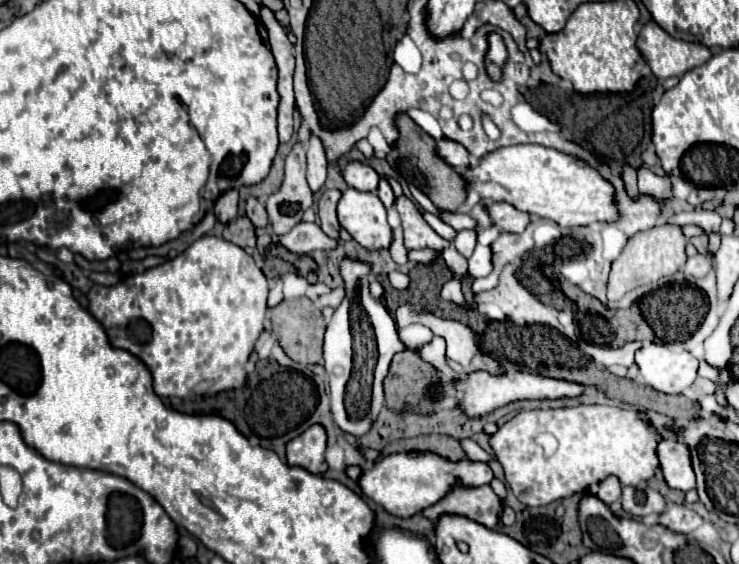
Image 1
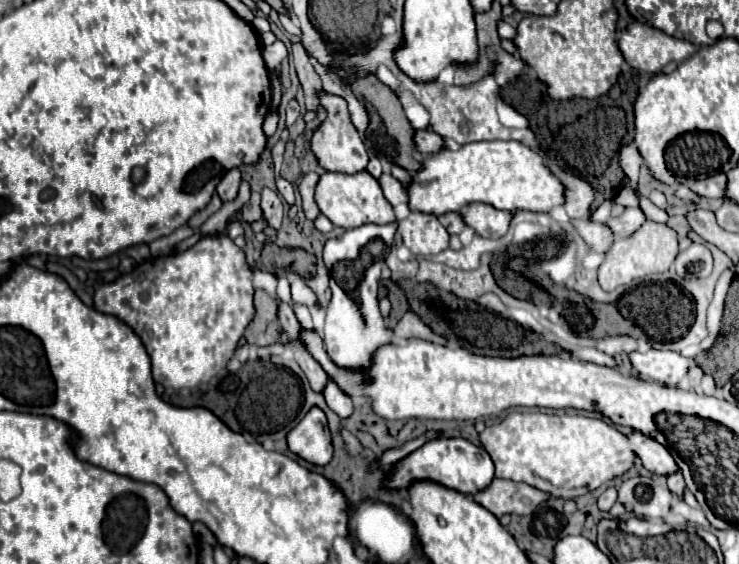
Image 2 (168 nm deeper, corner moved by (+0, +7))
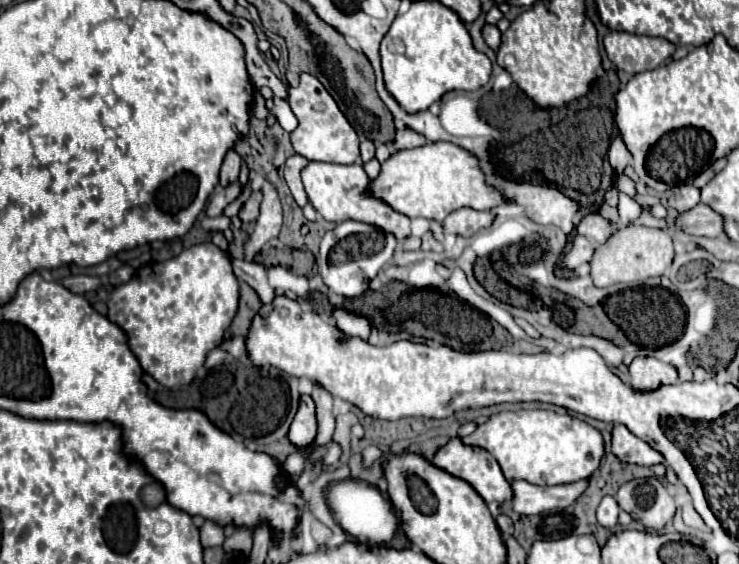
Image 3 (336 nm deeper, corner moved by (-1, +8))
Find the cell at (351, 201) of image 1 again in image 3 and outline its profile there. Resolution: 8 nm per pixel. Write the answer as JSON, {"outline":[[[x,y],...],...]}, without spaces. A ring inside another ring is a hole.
{"outline":[[[310,161],[306,165],[306,169],[302,169],[302,183],[306,189],[306,195],[310,199],[310,203],[314,205],[314,209],[326,219],[326,221],[334,221],[334,223],[342,223],[342,221],[362,221],[362,223],[370,223],[374,227],[380,227],[382,231],[394,235],[398,241],[406,239],[410,235],[410,219],[402,213],[396,213],[394,209],[390,209],[384,201],[374,199],[372,195],[368,195],[364,189],[368,185],[368,175],[364,173],[360,163],[354,165],[334,165],[334,163],[322,163],[322,161]]]}

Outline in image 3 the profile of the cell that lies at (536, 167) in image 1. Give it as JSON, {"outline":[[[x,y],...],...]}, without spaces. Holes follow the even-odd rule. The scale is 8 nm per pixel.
{"outline":[[[442,141],[392,153],[384,163],[380,163],[380,175],[370,179],[366,191],[410,219],[426,217],[442,221],[446,215],[462,207],[492,209],[504,203],[502,193],[486,185],[478,159],[462,147]]]}

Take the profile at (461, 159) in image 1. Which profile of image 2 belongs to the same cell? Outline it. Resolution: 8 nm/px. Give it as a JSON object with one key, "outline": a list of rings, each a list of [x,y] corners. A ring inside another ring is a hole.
{"outline":[[[417,130],[415,132],[415,146],[421,156],[437,154],[437,150],[445,148],[445,140],[439,134],[433,134],[433,130]]]}

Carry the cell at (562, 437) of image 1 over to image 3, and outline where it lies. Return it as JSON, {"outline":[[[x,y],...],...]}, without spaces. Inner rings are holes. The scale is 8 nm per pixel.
{"outline":[[[548,409],[494,413],[486,423],[478,425],[476,431],[462,441],[464,445],[474,445],[490,451],[500,463],[508,481],[524,479],[534,485],[544,485],[544,479],[546,485],[562,485],[578,479],[588,479],[604,455],[604,439],[598,429],[572,415],[558,415],[556,411]]]}

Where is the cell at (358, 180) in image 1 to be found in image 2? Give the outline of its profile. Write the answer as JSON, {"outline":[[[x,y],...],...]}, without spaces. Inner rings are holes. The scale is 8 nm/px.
{"outline":[[[321,92],[321,104],[319,104],[325,112],[323,122],[317,126],[313,138],[311,138],[311,148],[319,160],[319,164],[329,170],[329,172],[343,172],[343,174],[359,174],[367,170],[369,164],[369,156],[367,150],[363,146],[361,136],[357,134],[355,126],[351,124],[349,112],[347,112],[347,102],[341,96],[335,94],[327,94]]]}

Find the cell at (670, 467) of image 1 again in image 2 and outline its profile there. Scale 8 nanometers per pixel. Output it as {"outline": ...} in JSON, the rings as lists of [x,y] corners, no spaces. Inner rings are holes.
{"outline":[[[633,432],[633,434],[629,434],[629,442],[631,442],[637,458],[643,462],[643,466],[649,472],[663,474],[663,476],[679,472],[679,466],[673,460],[673,456],[669,454],[669,450],[665,450],[665,446],[661,446],[655,438],[649,438],[641,432]]]}

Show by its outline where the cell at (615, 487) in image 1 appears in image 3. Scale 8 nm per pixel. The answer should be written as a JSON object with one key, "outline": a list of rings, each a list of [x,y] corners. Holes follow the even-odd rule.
{"outline":[[[604,497],[596,515],[598,515],[598,523],[602,527],[608,527],[608,529],[614,529],[618,525],[618,513],[620,513],[620,507],[616,503],[614,497]]]}

